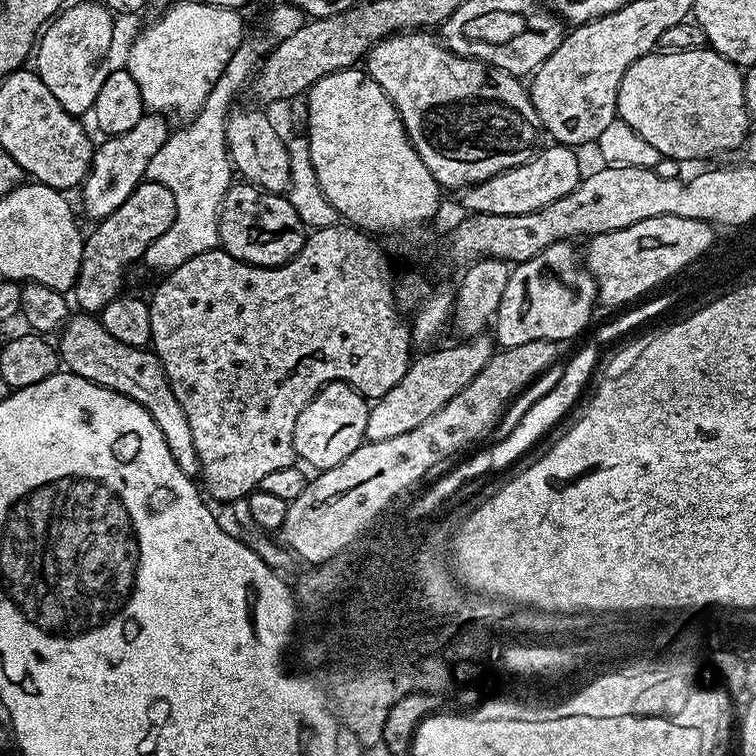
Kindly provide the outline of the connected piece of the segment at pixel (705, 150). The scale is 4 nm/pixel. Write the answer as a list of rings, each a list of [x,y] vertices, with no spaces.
[[[707,46],[698,50],[682,50],[681,52],[653,50],[647,56],[638,58],[638,62],[634,62],[634,66],[630,66],[630,70],[626,70],[626,74],[622,74],[622,86],[618,86],[616,115],[619,119],[626,121],[634,130],[638,130],[638,134],[642,134],[642,138],[646,138],[646,142],[650,142],[650,146],[654,146],[654,150],[658,150],[661,157],[686,162],[686,160],[704,160],[707,156],[720,156],[723,152],[734,151],[735,148],[737,151],[750,131],[746,98],[744,97],[744,72],[722,54],[718,54]]]

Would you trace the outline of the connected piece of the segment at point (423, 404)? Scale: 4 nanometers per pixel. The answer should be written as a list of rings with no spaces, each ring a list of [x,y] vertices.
[[[481,334],[456,343],[460,344],[440,348],[437,352],[428,352],[425,356],[417,355],[413,359],[406,374],[402,374],[402,379],[398,381],[398,386],[386,390],[386,394],[382,394],[382,398],[369,407],[364,431],[365,441],[386,442],[386,438],[395,438],[397,434],[410,434],[410,430],[414,430],[414,426],[422,426],[422,422],[426,422],[426,418],[438,414],[438,410],[442,410],[442,406],[446,406],[446,402],[450,402],[450,398],[454,398],[454,394],[458,394],[458,390],[466,390],[466,386],[470,386],[470,382],[474,382],[474,377],[482,371],[482,366],[486,366],[486,362],[490,362],[494,351],[493,337]]]

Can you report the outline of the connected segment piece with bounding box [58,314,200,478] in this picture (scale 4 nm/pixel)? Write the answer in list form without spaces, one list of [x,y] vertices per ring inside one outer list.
[[[92,314],[69,315],[58,333],[58,351],[67,371],[138,402],[148,411],[150,418],[154,418],[154,426],[162,430],[162,438],[166,438],[166,446],[170,446],[174,462],[178,462],[188,476],[199,477],[200,463],[194,450],[194,437],[190,434],[190,422],[186,422],[186,410],[182,410],[178,398],[174,398],[174,390],[155,351],[118,342],[118,338],[110,335]]]

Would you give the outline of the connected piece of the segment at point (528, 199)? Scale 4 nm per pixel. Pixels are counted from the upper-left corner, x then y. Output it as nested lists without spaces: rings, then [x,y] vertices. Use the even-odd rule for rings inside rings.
[[[553,143],[552,148],[541,147],[531,160],[517,168],[507,168],[489,180],[483,180],[459,193],[460,204],[465,213],[482,216],[517,216],[530,214],[542,206],[550,206],[550,202],[558,202],[566,194],[570,194],[580,185],[582,173],[578,166],[575,147]]]

